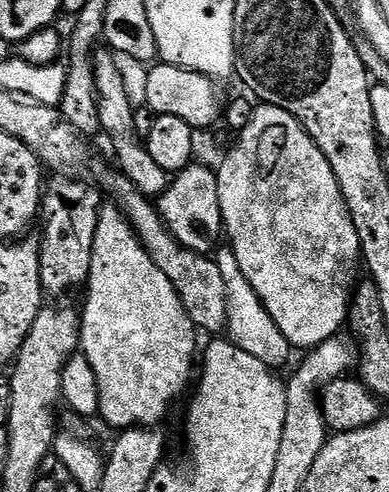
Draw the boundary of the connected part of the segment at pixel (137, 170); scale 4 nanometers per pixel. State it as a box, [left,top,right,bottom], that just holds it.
[93,48,171,200]

